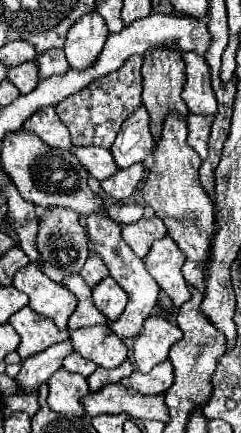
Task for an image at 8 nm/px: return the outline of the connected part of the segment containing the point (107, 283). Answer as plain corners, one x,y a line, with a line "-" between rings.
106,277
92,289
92,299
94,305
108,317
108,321
116,321
128,303
126,291
112,277

